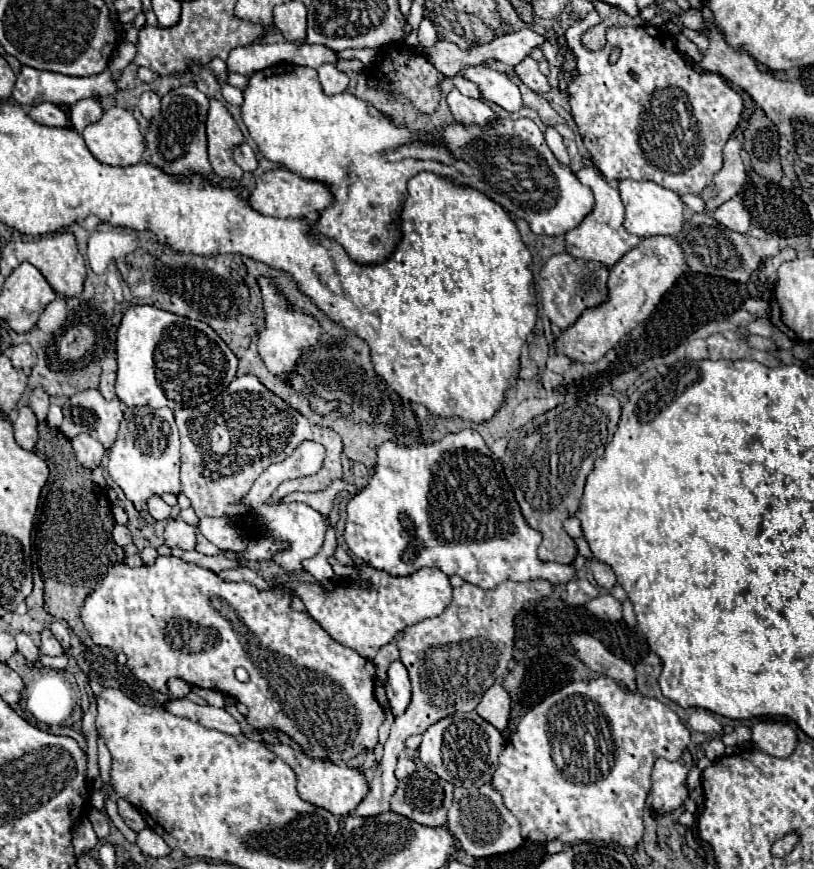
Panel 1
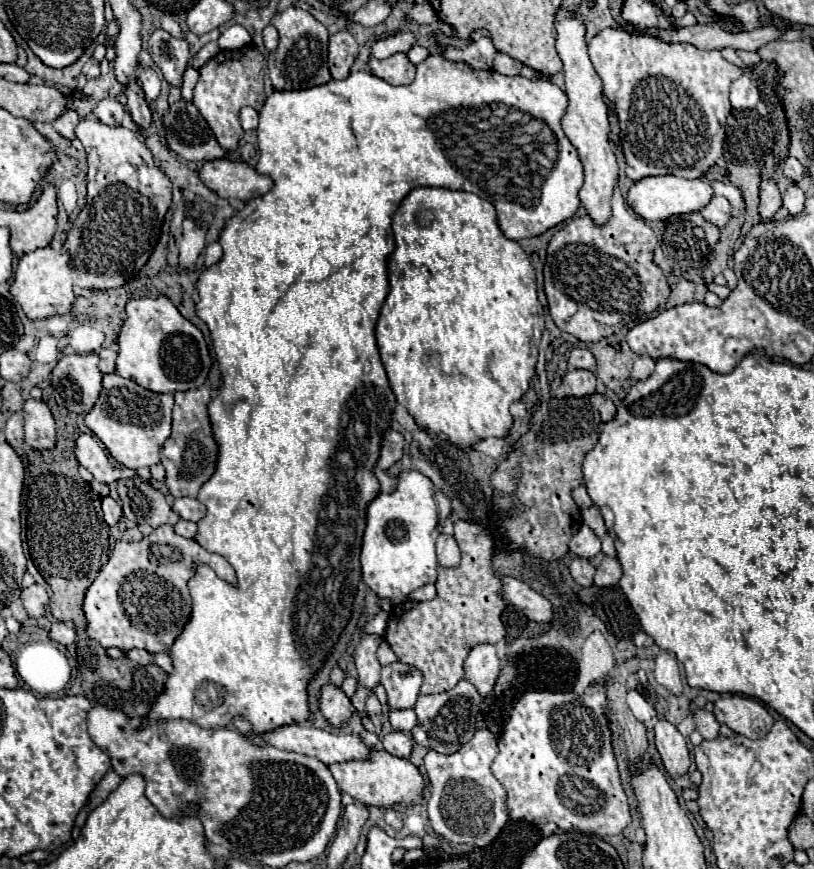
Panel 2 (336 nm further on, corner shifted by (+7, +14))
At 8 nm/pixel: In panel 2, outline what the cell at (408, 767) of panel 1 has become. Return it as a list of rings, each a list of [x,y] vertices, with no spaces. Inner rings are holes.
[[[394,730],[390,734],[386,734],[382,738],[382,746],[386,752],[394,754],[394,756],[400,756],[400,758],[408,758],[412,754],[412,746],[414,746],[414,740],[406,734],[406,732],[400,732],[400,730]]]

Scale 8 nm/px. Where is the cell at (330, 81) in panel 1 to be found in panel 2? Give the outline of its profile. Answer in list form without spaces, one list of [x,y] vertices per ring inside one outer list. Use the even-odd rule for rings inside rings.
[[[350,24],[330,36],[330,46],[328,46],[328,64],[334,80],[344,80],[350,72],[350,66],[354,64],[358,56],[358,44],[354,36],[350,34]]]

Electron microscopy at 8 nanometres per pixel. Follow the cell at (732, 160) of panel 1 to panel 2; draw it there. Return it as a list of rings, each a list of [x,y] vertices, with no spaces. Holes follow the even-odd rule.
[[[742,74],[740,78],[736,78],[730,84],[732,108],[754,108],[758,98],[760,98],[760,92],[758,92],[756,84],[746,74]]]

